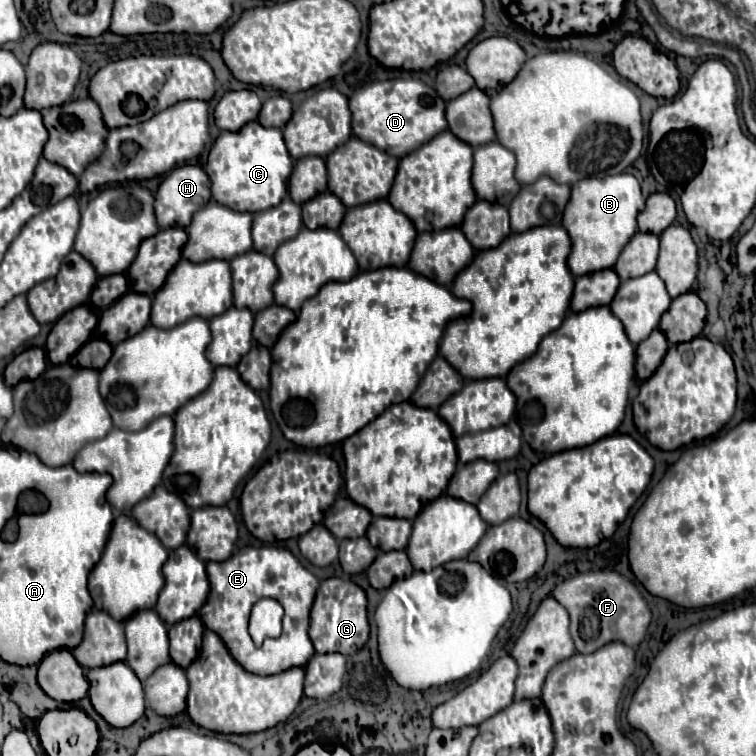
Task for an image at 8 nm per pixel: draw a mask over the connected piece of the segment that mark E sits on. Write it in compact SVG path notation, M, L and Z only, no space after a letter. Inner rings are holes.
M245 547L243 551L235 553L233 557L221 563L207 563L207 577L209 577L209 597L201 607L199 615L207 629L215 631L223 643L227 645L229 653L251 673L255 675L275 675L291 667L305 667L309 657L313 657L315 649L307 635L309 627L309 611L319 587L319 581L313 573L309 573L287 549L279 547ZM271 597L277 599L283 609L283 633L277 639L267 639L259 649L253 645L247 633L249 613L251 607L261 599Z

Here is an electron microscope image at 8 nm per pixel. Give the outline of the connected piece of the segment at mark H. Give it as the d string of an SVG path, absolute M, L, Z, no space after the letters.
M197 165L173 169L159 185L155 195L155 213L161 229L187 227L191 215L211 199L209 177Z

